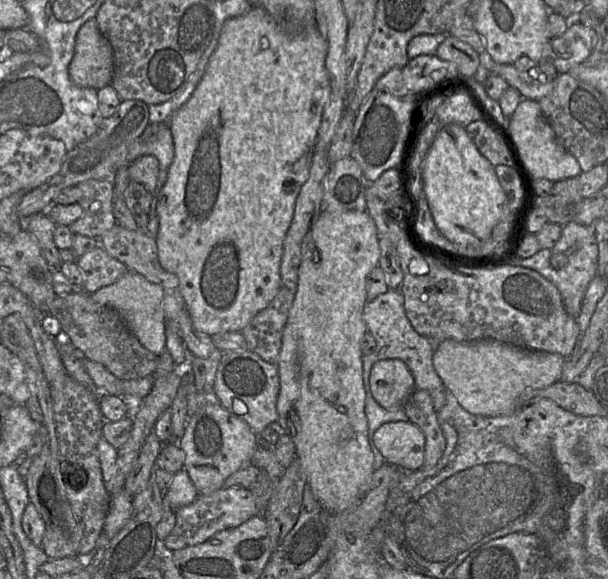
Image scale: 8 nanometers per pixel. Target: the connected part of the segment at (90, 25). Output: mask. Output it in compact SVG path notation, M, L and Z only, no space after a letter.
M94 17L86 21L78 30L74 57L69 65L69 78L77 86L99 90L111 83L113 75L113 48L108 38L99 30Z

